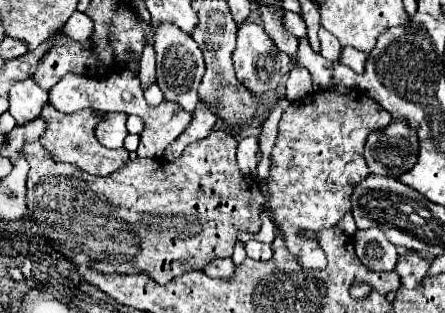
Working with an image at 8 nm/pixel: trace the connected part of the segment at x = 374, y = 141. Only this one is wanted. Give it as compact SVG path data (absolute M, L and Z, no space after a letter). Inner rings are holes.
M392 121L388 131L376 131L376 135L368 137L366 155L370 173L400 177L416 163L416 135L412 135L406 123Z

